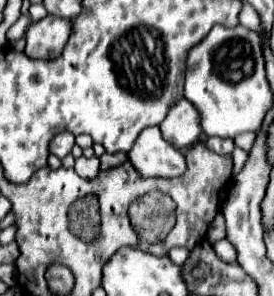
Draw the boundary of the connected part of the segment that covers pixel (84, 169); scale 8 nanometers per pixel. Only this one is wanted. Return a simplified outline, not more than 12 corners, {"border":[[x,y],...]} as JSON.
{"border":[[98,157],[76,159],[76,173],[94,179],[100,173]]}

